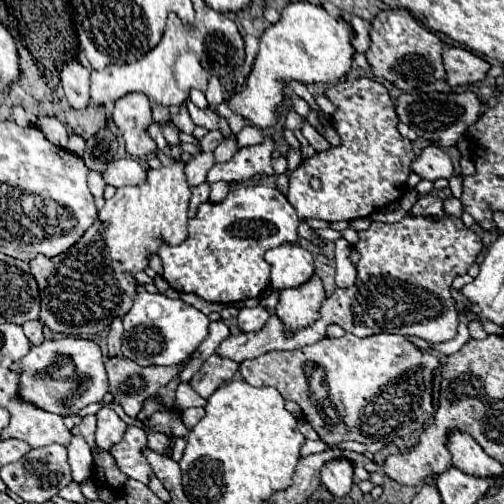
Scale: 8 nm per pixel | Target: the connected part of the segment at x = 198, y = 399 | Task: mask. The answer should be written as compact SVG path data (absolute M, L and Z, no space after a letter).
M182 382L182 384L178 386L174 398L176 398L176 406L178 406L180 410L186 410L186 408L190 408L190 406L206 406L206 400L204 400L202 396L198 396L198 394L190 388L188 382Z

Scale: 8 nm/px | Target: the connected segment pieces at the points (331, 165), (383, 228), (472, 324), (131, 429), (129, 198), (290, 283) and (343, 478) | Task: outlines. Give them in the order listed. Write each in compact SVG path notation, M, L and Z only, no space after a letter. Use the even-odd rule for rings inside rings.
M370 78L344 80L328 86L326 96L338 106L334 126L342 138L342 146L332 146L328 152L320 152L296 168L290 174L288 200L300 220L320 218L338 222L366 218L402 196L414 158L412 144L398 134L398 116L392 98L380 82ZM314 176L322 180L322 190L312 190L310 180Z
M436 194L420 196L412 214L404 216L400 222L372 222L368 230L360 232L360 240L354 246L360 252L356 284L328 296L320 308L320 320L312 326L302 328L288 338L282 332L282 322L276 316L270 316L262 330L228 336L216 348L216 354L240 364L270 350L296 350L322 340L330 324L340 324L346 332L360 338L390 332L412 334L428 342L452 340L458 330L458 310L450 286L458 274L464 274L470 264L476 262L482 242L460 218L446 216L442 204L444 200Z
M470 320L468 322L468 334L472 340L482 340L488 336L488 332L482 328L482 322L480 320Z
M128 426L124 438L120 444L114 444L110 448L114 460L118 462L118 468L128 474L128 478L140 480L144 484L150 482L150 476L154 474L148 466L146 458L142 456L142 448L146 446L146 432L136 426Z
M182 162L148 170L146 184L138 188L118 188L116 196L106 200L98 212L98 220L68 252L54 258L36 256L30 262L40 288L40 322L68 338L86 338L108 330L114 318L122 318L130 310L138 288L134 276L148 268L148 260L158 252L158 246L176 246L188 238L188 202L190 186Z
M282 244L266 252L272 264L272 288L298 288L314 276L314 258L308 250L296 244Z
M332 460L322 468L322 486L334 496L346 496L354 484L354 468L348 460Z

